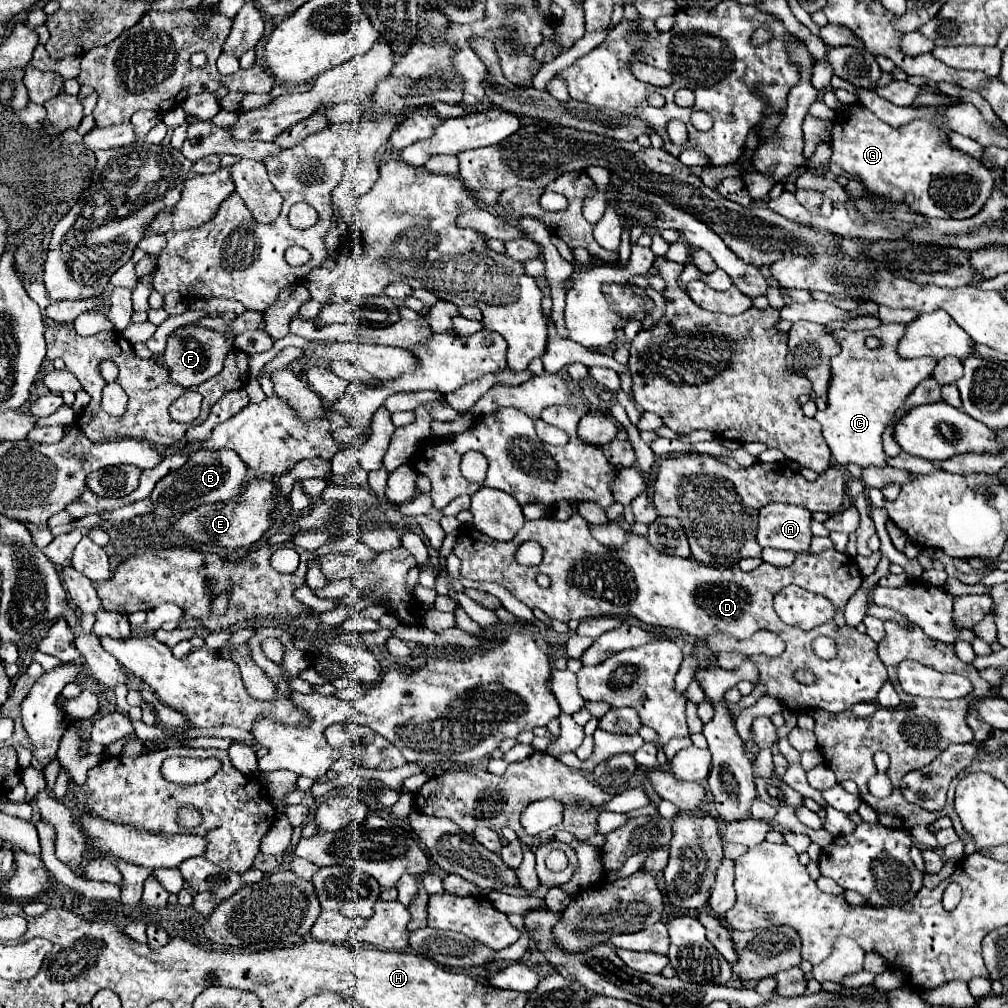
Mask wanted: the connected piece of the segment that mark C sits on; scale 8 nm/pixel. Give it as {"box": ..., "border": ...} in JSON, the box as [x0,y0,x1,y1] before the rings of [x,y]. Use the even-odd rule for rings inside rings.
{"box":[815,324,937,466],"border":[[[881,324],[875,330],[835,330],[833,338],[841,346],[841,354],[831,360],[831,384],[829,384],[829,404],[823,412],[815,414],[815,420],[823,426],[823,438],[831,448],[833,458],[839,464],[859,464],[867,466],[887,466],[889,456],[883,450],[881,434],[893,414],[903,406],[905,398],[913,388],[929,378],[937,366],[931,356],[921,358],[901,358],[897,344],[903,338],[907,324]],[[875,336],[881,340],[881,348],[867,348],[865,338]]]}

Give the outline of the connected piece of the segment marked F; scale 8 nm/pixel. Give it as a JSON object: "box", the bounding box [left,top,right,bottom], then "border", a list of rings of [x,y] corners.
{"box":[163,326,235,388],"border":[[[187,326],[179,330],[181,336],[169,338],[167,348],[163,354],[163,364],[169,370],[169,380],[171,384],[179,384],[183,388],[191,388],[195,384],[201,384],[215,374],[223,370],[227,354],[235,348],[221,332],[213,332],[207,328],[197,328],[197,326]]]}

